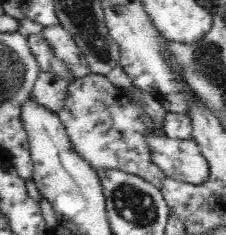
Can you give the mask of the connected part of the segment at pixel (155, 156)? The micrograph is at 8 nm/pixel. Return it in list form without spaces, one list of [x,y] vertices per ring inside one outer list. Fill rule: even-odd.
[[[148,129],[146,133],[146,142],[152,154],[152,160],[163,171],[163,176],[170,177],[175,181],[182,181],[200,185],[202,182],[208,181],[209,178],[209,162],[203,156],[200,146],[193,138],[190,139],[174,139],[168,137],[164,130]]]

